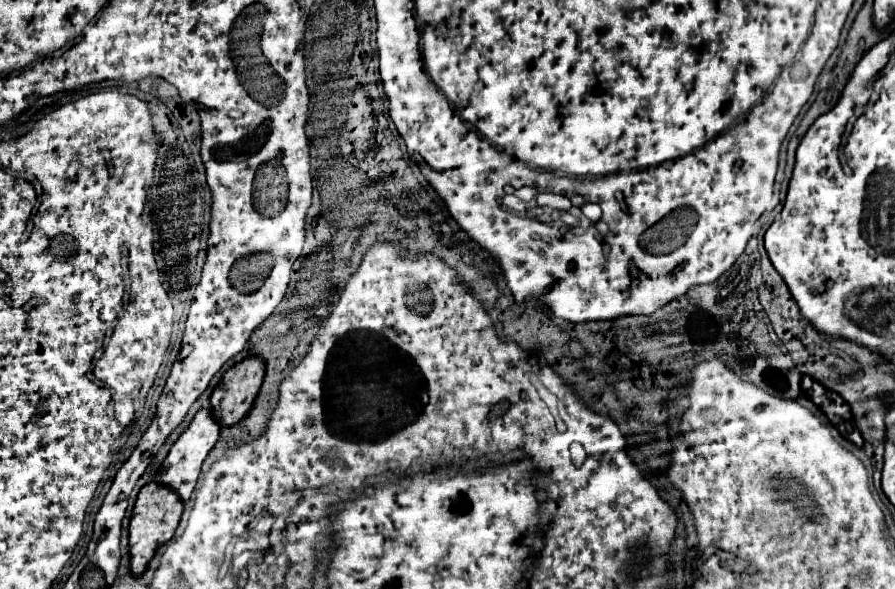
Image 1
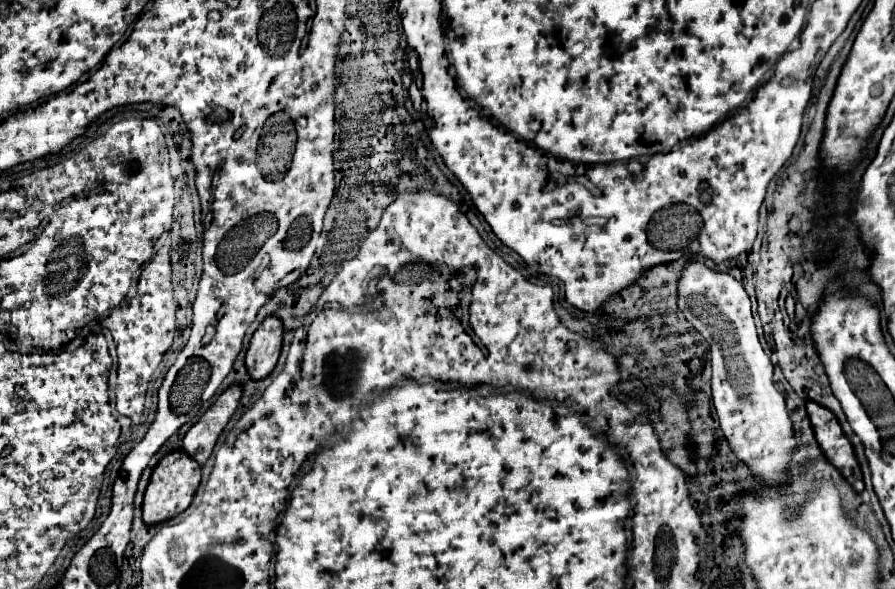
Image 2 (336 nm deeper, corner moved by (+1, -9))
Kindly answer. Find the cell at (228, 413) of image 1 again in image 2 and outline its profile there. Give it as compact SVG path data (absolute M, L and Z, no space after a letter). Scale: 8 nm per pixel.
M268 316L254 332L246 352L246 368L254 380L262 380L274 370L282 348L282 332L284 326L278 316Z

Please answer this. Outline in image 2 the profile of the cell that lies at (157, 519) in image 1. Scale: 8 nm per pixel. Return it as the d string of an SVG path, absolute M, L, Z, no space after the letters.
M182 450L178 452L170 452L168 456L164 456L156 468L152 470L152 476L150 476L150 484L146 488L146 494L144 494L144 522L146 524L156 524L156 522L162 522L162 520L168 520L168 518L174 518L178 516L180 512L184 512L192 498L194 498L194 492L200 484L200 464L190 458L188 454L182 454Z

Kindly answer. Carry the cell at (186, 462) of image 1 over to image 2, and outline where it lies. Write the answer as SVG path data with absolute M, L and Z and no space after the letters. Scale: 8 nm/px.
M234 382L218 396L218 400L206 410L206 414L186 432L184 452L190 454L198 464L204 464L210 458L220 432L236 412L240 398L242 398L242 384Z

